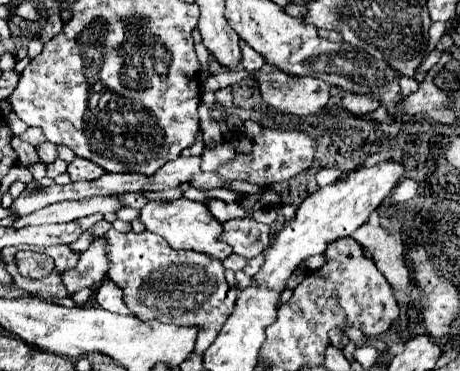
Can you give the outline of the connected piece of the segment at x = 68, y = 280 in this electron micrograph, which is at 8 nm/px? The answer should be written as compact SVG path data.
M95 238L91 246L81 254L75 268L65 272L65 286L69 290L79 292L83 286L95 288L107 278L109 270L109 258L107 258L107 242L105 238Z

